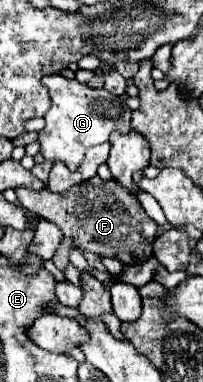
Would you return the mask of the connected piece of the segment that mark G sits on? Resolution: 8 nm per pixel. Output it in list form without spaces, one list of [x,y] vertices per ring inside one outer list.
[[[62,75],[44,77],[44,85],[50,91],[52,107],[44,115],[46,127],[40,131],[40,153],[52,161],[64,161],[68,169],[76,171],[84,159],[86,149],[106,143],[110,133],[130,133],[132,131],[132,109],[126,105],[124,97],[116,97],[106,89],[90,89],[76,79],[64,79]]]

